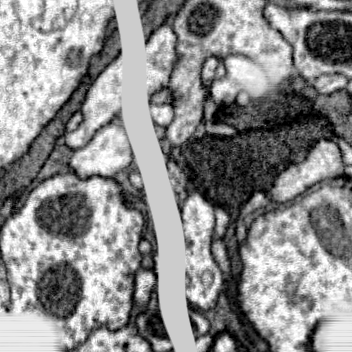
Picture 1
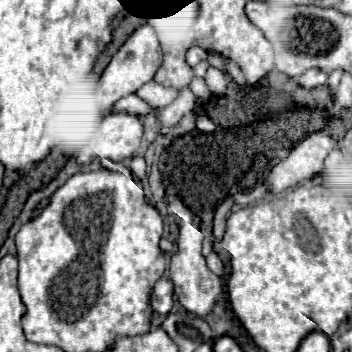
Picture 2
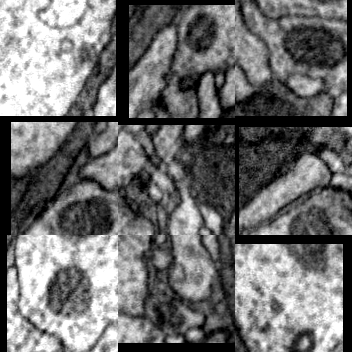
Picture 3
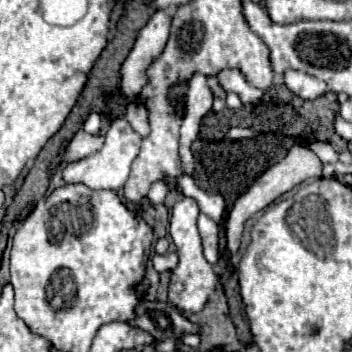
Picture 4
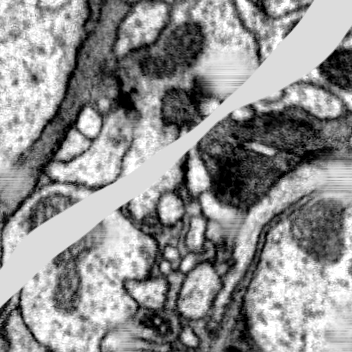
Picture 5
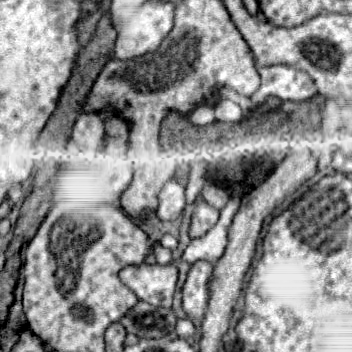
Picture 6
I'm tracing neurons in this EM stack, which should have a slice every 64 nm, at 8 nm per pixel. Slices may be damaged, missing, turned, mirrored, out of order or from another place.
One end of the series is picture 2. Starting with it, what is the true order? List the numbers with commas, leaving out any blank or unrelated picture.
2, 1, 3, 4, 5, 6

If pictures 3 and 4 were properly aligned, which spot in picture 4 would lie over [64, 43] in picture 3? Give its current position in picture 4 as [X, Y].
[66, 45]

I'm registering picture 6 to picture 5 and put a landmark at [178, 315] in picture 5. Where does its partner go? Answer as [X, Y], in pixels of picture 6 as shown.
[180, 310]

